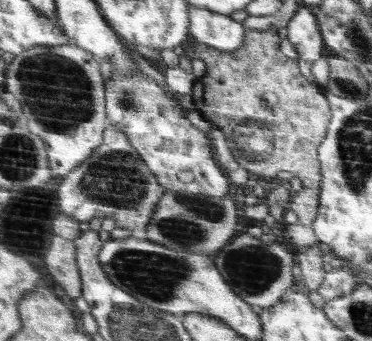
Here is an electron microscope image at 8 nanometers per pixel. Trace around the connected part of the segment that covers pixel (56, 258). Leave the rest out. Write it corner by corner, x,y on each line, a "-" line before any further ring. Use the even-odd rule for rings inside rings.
56,236
54,244
48,253
47,266
49,272
57,282
67,291
67,294
74,299
83,296
84,285
81,275
79,260
77,259
79,248
75,240

